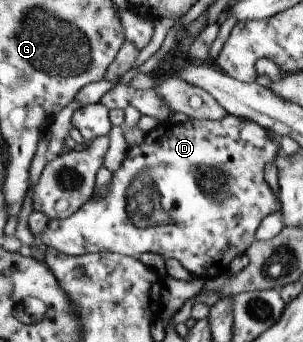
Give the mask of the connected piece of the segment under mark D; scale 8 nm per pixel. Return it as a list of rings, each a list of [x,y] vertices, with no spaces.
[[[231,114],[226,115],[220,121],[202,121],[202,119],[194,119],[188,117],[183,123],[164,122],[158,124],[155,130],[148,130],[144,143],[128,148],[128,152],[120,167],[113,173],[113,180],[109,187],[109,191],[104,198],[92,199],[86,205],[83,205],[74,215],[64,218],[63,220],[51,220],[49,227],[45,229],[43,234],[38,238],[46,245],[47,248],[53,247],[63,251],[71,256],[85,256],[86,254],[99,254],[106,252],[114,252],[125,256],[138,257],[146,251],[160,254],[164,259],[176,259],[190,273],[192,277],[201,278],[202,280],[215,279],[220,275],[228,276],[230,271],[230,263],[239,255],[245,255],[248,249],[256,241],[256,231],[260,227],[260,223],[264,221],[264,217],[268,217],[270,213],[282,211],[282,203],[280,199],[276,199],[272,187],[266,181],[266,167],[272,165],[282,154],[280,143],[277,135],[270,135],[270,131],[266,131],[262,125],[257,122],[246,120]]]

